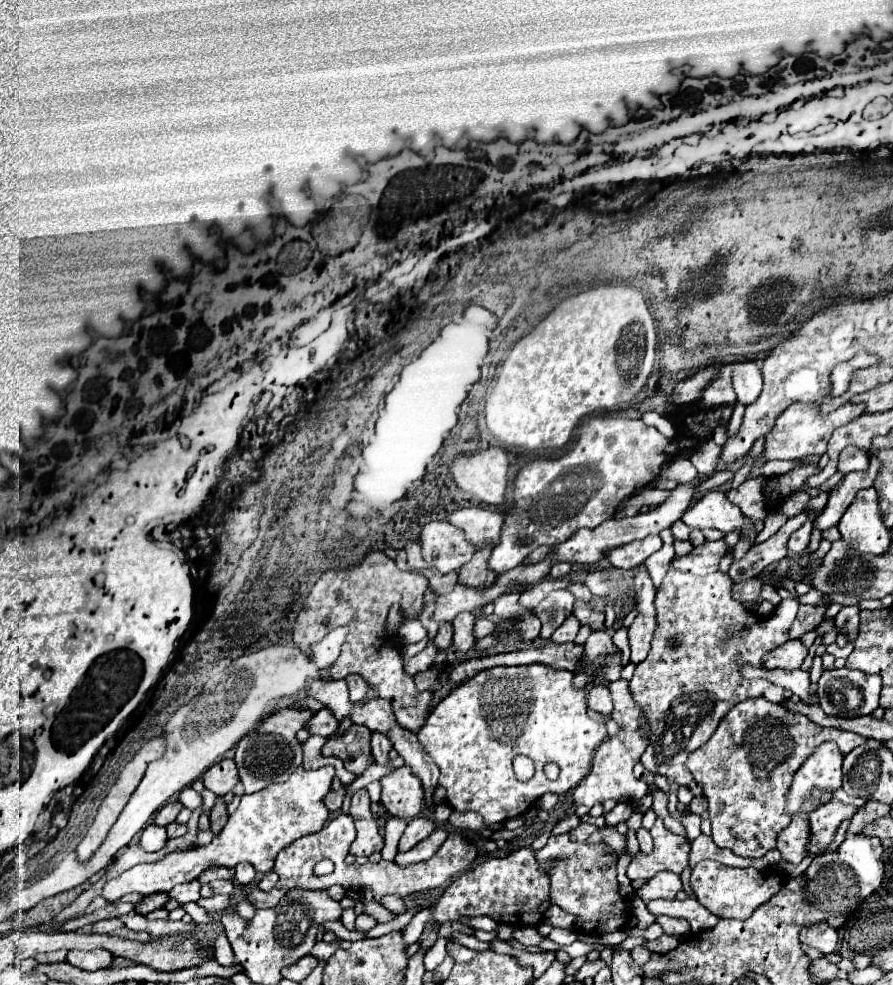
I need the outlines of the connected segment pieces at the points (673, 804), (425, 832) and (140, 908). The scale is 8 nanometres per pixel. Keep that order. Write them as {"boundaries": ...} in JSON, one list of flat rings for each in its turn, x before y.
{"boundaries":[[[667,779,667,783,669,783,669,787,671,787,667,809,669,809,669,813,671,813,673,819,681,821,681,825,683,825,685,831,687,831,687,839,693,841,695,837,701,835,701,817,695,815,695,813,687,813,687,815,681,813,681,811,677,809,677,803,679,803,679,801,677,801,677,789,679,789,679,785,677,785,673,779]],[[421,815,417,819,411,819,401,841,399,841,399,851,409,851,413,849,419,841,423,841,425,837,429,837,435,831,435,821,431,821,429,817]],[[153,893,153,895,147,895,141,903,137,903,137,905,135,905,135,911,137,911,139,915,147,915,147,913,151,913,151,911,155,911,155,909,165,907,167,901,169,901,169,895,167,895,167,893]]]}

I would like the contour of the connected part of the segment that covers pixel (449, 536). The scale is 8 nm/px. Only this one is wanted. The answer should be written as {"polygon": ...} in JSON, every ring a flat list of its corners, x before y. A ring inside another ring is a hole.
{"polygon":[[431,521,423,527,421,531,421,547,423,547,423,557,425,561,437,569,439,573,449,573,449,571,457,571,461,569,477,551,477,545,469,543,465,539,465,531,461,531,459,527,453,527,449,521]]}

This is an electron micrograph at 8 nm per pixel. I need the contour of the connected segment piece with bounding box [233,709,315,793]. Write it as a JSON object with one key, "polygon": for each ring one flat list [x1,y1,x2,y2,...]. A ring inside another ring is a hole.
{"polygon":[[279,709,277,713,273,713,271,717,263,719,261,725,245,735,245,739,241,739,241,743,235,749,235,763,239,769,239,777,241,783,245,787,245,793,255,793,261,791,263,787,267,787,269,783,283,783,289,779,289,775,301,765,303,759,303,749,301,743,295,739,297,731,305,727,305,723,313,717,315,711,305,709]]}

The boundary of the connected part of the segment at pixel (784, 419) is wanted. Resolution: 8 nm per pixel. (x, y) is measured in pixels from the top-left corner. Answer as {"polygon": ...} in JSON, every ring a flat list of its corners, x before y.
{"polygon":[[847,399,841,407,837,407,831,413,823,413,821,403,805,403,805,405,793,403,791,407,787,407,785,413,779,415,773,431,765,437,765,447,767,447,765,459,767,461,771,461,771,459,793,461,793,459,803,459,807,455,823,455,831,433,837,427,849,423,851,419,855,419,857,415,863,415,863,413,865,413,865,403,853,403,851,399]]}

